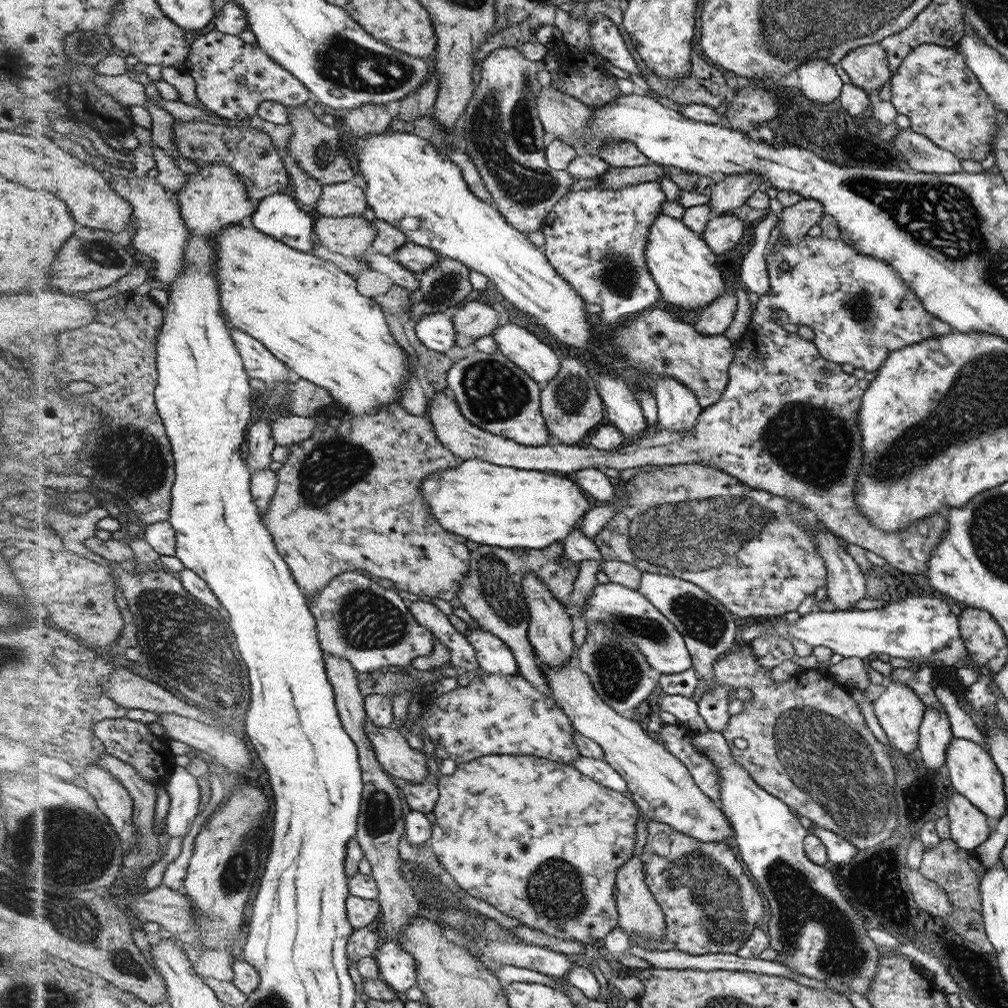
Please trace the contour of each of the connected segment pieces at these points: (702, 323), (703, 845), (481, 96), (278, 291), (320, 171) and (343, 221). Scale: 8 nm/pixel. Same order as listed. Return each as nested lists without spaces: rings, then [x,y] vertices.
[[[735,291],[726,292],[703,310],[695,327],[705,335],[722,335],[730,326],[736,308],[738,308],[738,302]]]
[[[646,819],[647,843],[641,861],[645,868],[644,882],[661,906],[666,923],[666,937],[661,943],[641,944],[652,950],[681,950],[690,955],[737,953],[745,945],[764,914],[762,894],[744,874],[744,866],[736,862],[732,850],[724,841],[702,842],[700,839],[674,830],[670,825]]]
[[[500,47],[490,52],[486,58],[482,61],[481,64],[482,72],[480,72],[480,82],[478,82],[476,89],[473,92],[472,98],[469,100],[468,110],[464,114],[464,119],[461,121],[461,133],[466,138],[466,142],[463,141],[462,149],[464,152],[468,153],[468,156],[471,156],[472,162],[475,162],[476,168],[484,181],[485,187],[488,189],[488,192],[493,198],[494,206],[497,210],[505,216],[505,221],[510,223],[510,226],[513,226],[516,230],[522,231],[524,234],[533,232],[533,230],[539,230],[541,225],[544,224],[544,220],[549,217],[550,212],[552,212],[553,207],[558,204],[562,197],[566,196],[570,185],[577,180],[574,178],[567,170],[566,171],[557,171],[553,168],[550,168],[550,165],[547,163],[545,155],[545,146],[544,146],[544,124],[541,122],[539,114],[539,92],[541,92],[542,85],[538,82],[538,72],[544,70],[544,62],[532,62],[520,53],[518,47]]]
[[[240,224],[227,226],[222,229],[215,238],[217,244],[217,261],[215,269],[217,270],[217,279],[221,288],[221,303],[224,313],[229,316],[231,322],[236,328],[247,332],[261,340],[282,362],[290,369],[299,374],[300,378],[309,380],[318,386],[329,390],[333,402],[336,402],[346,408],[346,411],[352,415],[374,415],[378,414],[378,410],[382,410],[382,406],[392,403],[398,403],[399,390],[401,384],[409,377],[409,372],[414,368],[407,352],[404,348],[400,348],[386,324],[386,316],[380,310],[380,306],[372,300],[372,298],[360,294],[356,290],[356,280],[352,276],[348,276],[346,272],[335,265],[333,262],[318,258],[312,253],[288,246],[274,236],[262,232],[260,229],[247,228]]]
[[[309,104],[300,106],[288,106],[289,114],[289,124],[293,126],[293,135],[289,142],[289,155],[297,162],[298,166],[309,174],[314,180],[321,182],[323,185],[336,185],[339,182],[348,182],[348,180],[354,181],[352,176],[354,176],[354,169],[350,168],[351,164],[348,164],[346,160],[346,154],[342,152],[342,146],[340,146],[340,134],[336,132],[336,128],[328,128],[324,126],[320,119],[316,118],[312,112],[310,112]]]
[[[363,214],[356,217],[316,217],[314,236],[316,241],[344,256],[360,258],[367,250],[373,249],[377,236],[375,220],[366,221]]]

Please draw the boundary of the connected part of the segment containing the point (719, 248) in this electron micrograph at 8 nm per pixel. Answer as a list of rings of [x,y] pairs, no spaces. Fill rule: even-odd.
[[[734,214],[712,216],[702,231],[702,238],[709,243],[714,254],[724,254],[738,244],[747,224],[747,221]]]

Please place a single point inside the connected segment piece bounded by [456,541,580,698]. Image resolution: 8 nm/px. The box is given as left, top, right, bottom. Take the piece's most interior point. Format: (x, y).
(491, 593)

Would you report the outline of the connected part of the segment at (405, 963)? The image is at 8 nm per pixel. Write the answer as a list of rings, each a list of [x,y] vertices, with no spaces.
[[[396,941],[384,943],[375,953],[379,978],[397,993],[417,984],[414,958]]]

